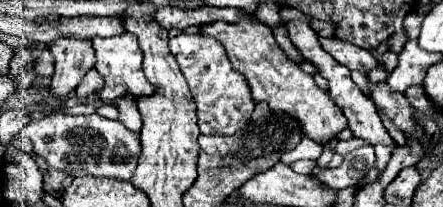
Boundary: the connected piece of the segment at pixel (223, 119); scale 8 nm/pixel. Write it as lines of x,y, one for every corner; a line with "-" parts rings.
185,32
171,38
169,48
183,76
189,82
193,100
197,104
201,134
233,136
237,130
241,130
241,126
247,126
255,102
251,98
251,90
245,76
231,66
225,48
215,38
203,34
185,34

